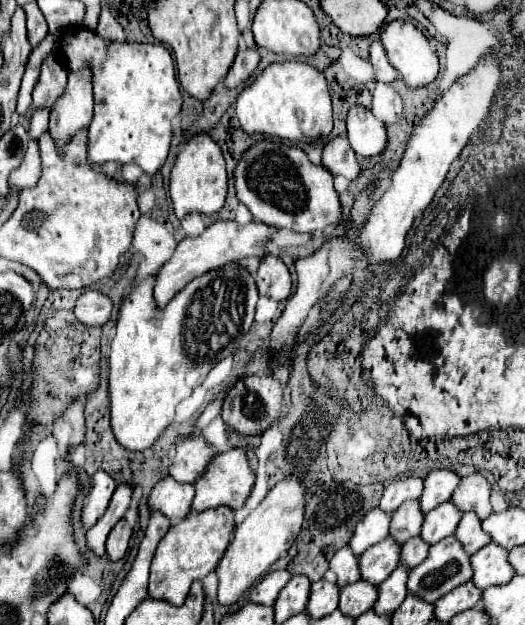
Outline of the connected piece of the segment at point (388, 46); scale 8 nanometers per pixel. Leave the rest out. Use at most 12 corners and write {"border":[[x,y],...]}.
{"border":[[412,21],[382,29],[390,63],[408,87],[426,87],[440,69]]}

